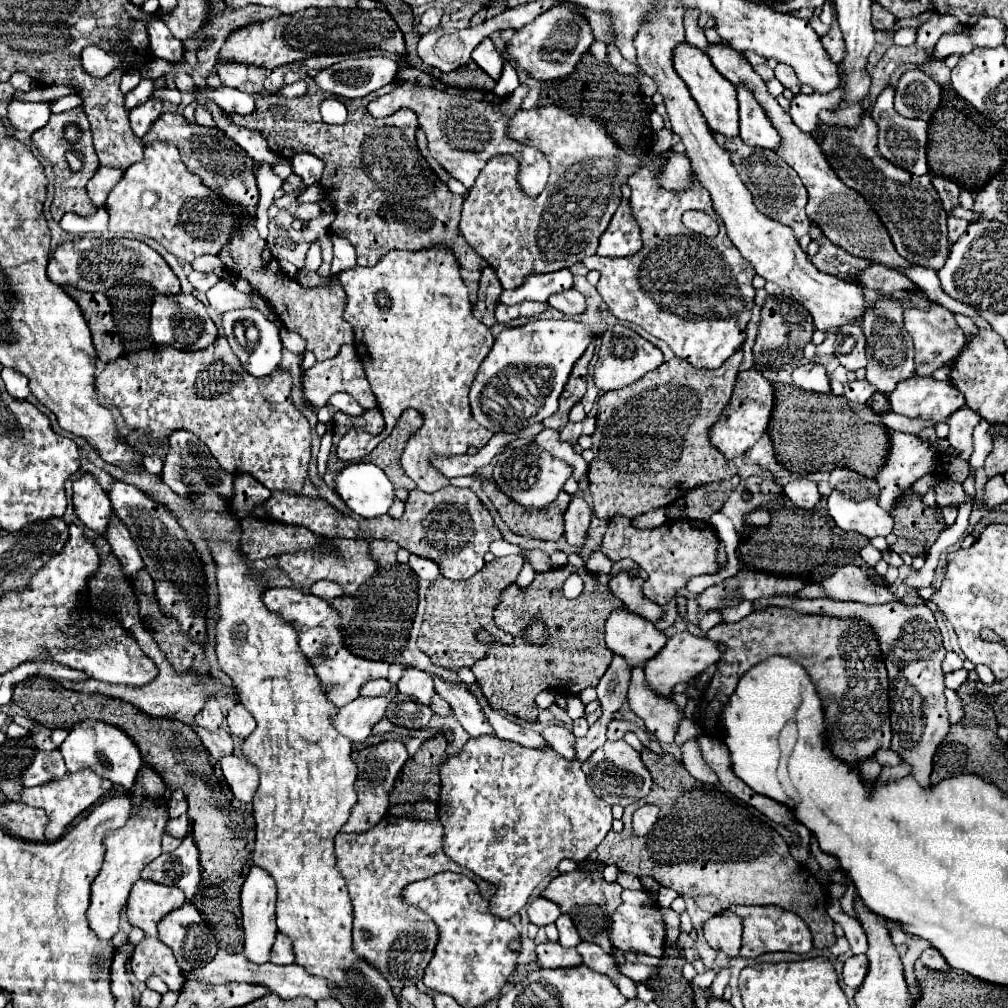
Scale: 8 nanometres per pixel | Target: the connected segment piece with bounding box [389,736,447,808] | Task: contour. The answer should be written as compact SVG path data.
M435 736L411 756L395 778L395 786L389 792L389 808L401 802L417 802L427 798L429 802L439 800L439 764L445 760L447 740Z

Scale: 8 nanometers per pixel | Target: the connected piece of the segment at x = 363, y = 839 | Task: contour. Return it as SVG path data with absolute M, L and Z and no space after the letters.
M385 814L377 826L361 834L343 834L335 838L337 868L347 880L355 910L353 948L369 964L381 970L393 988L417 984L433 958L437 944L437 924L421 908L405 904L401 892L417 878L429 878L439 872L459 872L479 880L467 868L461 868L443 852L443 828L439 820L413 820Z

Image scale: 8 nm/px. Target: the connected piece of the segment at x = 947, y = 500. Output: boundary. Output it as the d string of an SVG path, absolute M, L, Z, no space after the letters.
M943 478L937 482L935 486L937 492L937 506L951 506L951 508L959 508L963 502L967 502L967 494L963 490L963 486L959 482L953 482L949 478Z

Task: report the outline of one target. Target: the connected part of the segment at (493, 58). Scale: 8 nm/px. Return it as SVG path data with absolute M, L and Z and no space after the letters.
M485 38L485 40L473 50L471 60L473 60L483 72L487 72L493 80L499 80L501 68L503 68L503 60L501 60L499 50L495 48L495 44L493 44L489 38Z

